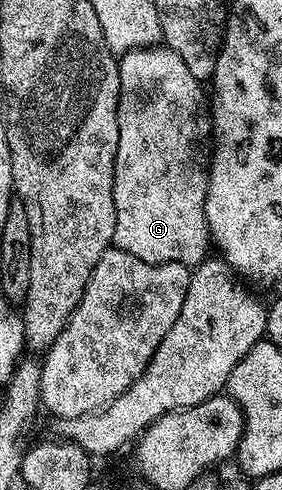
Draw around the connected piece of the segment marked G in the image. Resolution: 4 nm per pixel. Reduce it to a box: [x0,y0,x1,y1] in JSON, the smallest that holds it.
[112,45,212,268]

